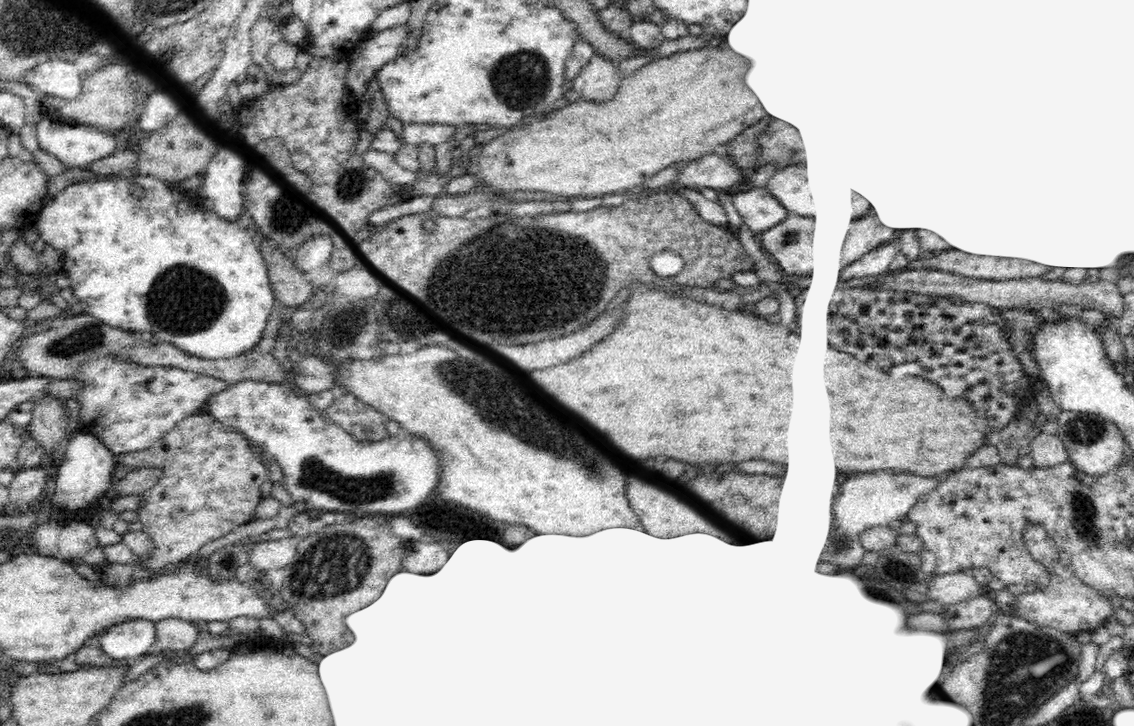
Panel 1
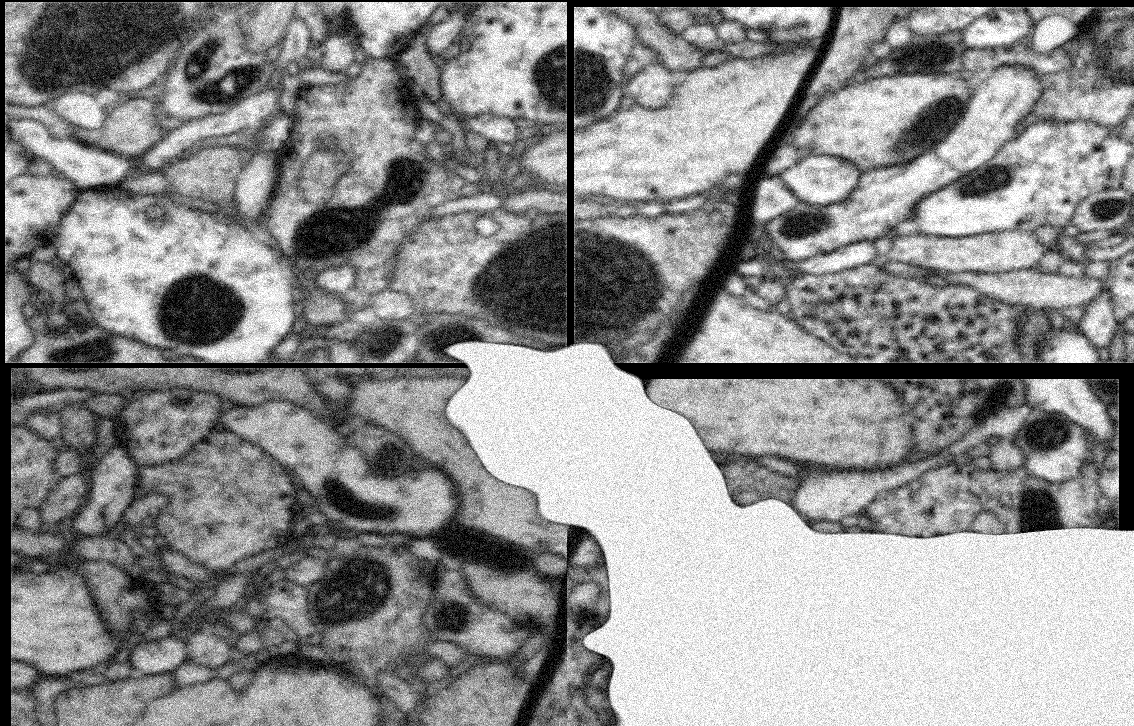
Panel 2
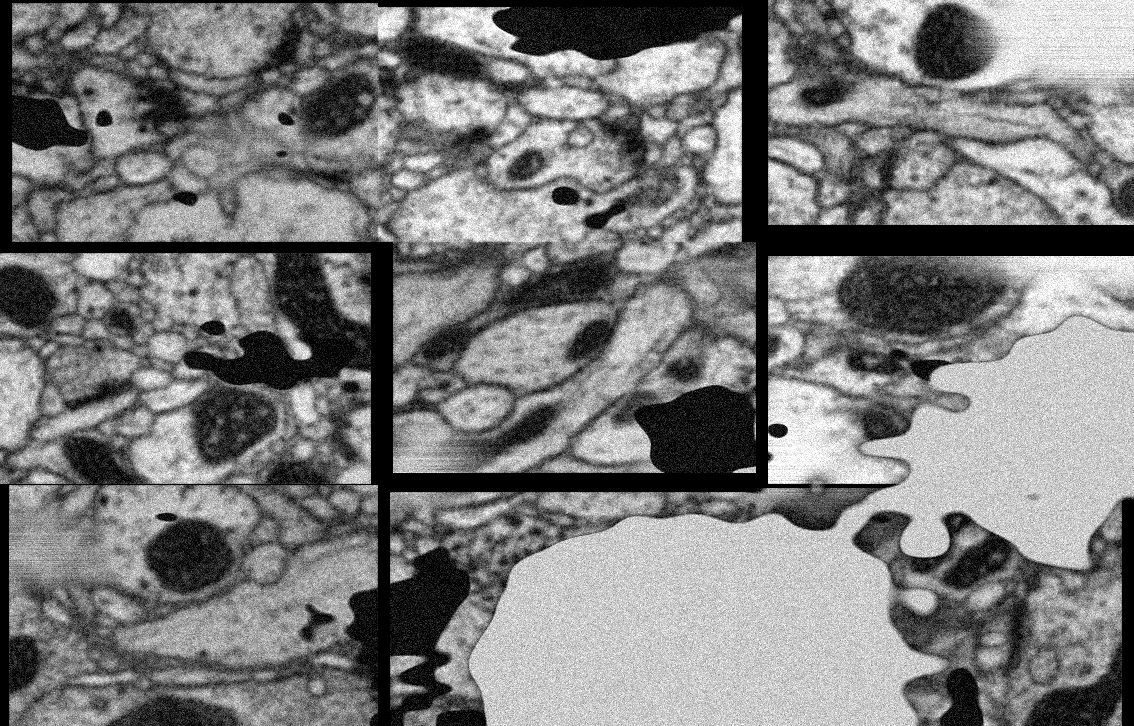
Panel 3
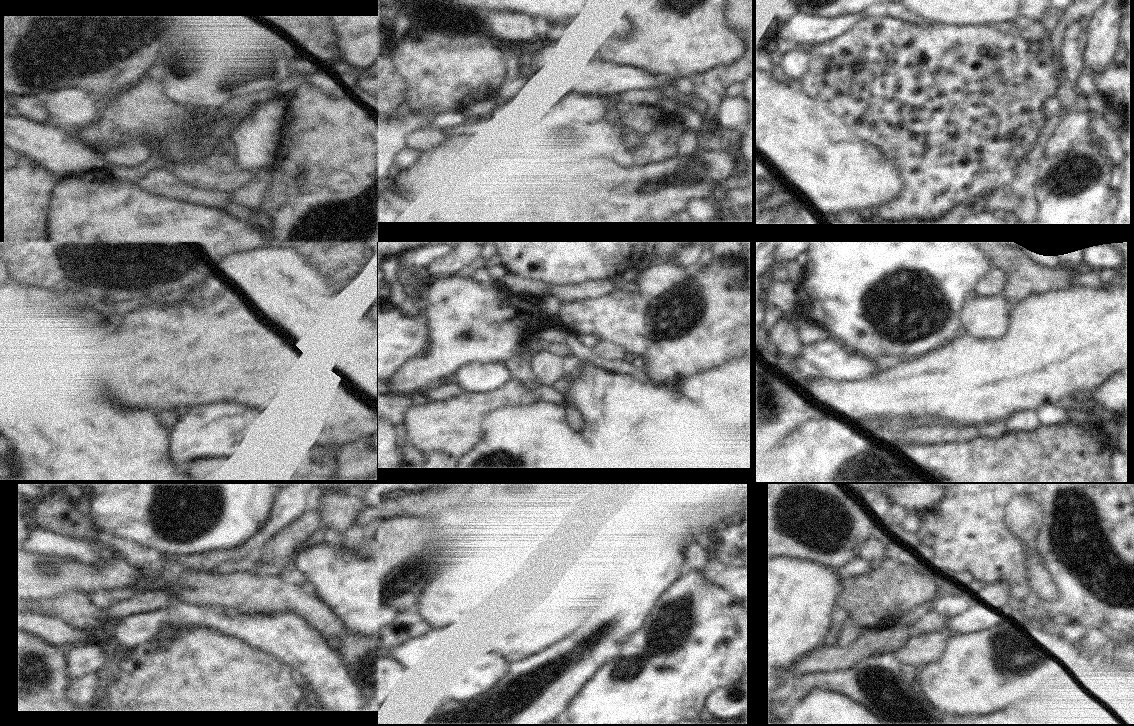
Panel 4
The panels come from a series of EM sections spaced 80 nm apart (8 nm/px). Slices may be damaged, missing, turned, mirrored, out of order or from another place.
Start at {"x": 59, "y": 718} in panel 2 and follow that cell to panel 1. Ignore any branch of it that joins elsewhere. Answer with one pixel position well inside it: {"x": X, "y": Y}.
{"x": 45, "y": 705}

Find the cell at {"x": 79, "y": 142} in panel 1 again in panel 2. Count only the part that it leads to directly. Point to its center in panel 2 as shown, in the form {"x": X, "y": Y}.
{"x": 91, "y": 169}

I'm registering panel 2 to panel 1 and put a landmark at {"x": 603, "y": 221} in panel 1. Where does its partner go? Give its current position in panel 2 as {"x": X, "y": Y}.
{"x": 661, "y": 230}

